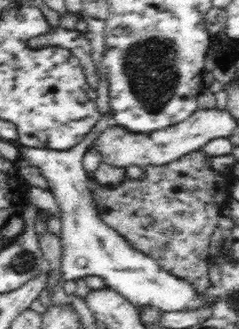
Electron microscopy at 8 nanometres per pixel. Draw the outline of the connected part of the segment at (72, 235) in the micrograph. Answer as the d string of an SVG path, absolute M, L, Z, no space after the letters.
M113 112L103 115L86 137L66 151L46 148L18 147L18 159L27 159L40 170L40 175L47 181L48 191L52 192L60 209L61 223L61 276L65 281L83 279L96 275L105 281L108 288L115 289L136 307L152 306L162 313L169 311L190 311L201 308L208 300L215 300L207 305L213 306L217 299L210 299L204 293L198 293L187 280L174 277L164 271L157 260L134 250L114 228L106 225L98 210L94 196L88 188L89 177L83 168L82 159L91 143L100 132L114 124Z

